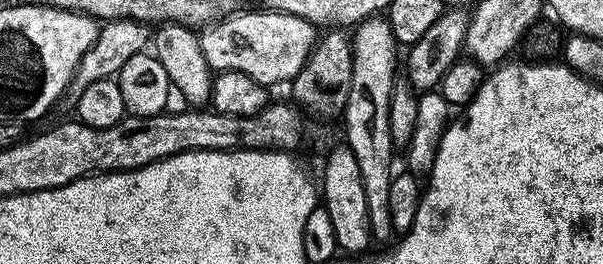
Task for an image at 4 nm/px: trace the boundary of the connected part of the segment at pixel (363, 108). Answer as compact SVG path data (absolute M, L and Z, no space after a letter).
M370 17L356 28L357 40L352 40L353 88L349 104L343 116L345 131L349 134L347 145L359 161L359 173L363 173L363 186L367 188L369 224L376 242L392 244L395 239L391 215L391 187L395 178L392 141L392 125L389 111L392 109L395 87L393 87L393 62L397 59L399 44L393 35L388 18Z

